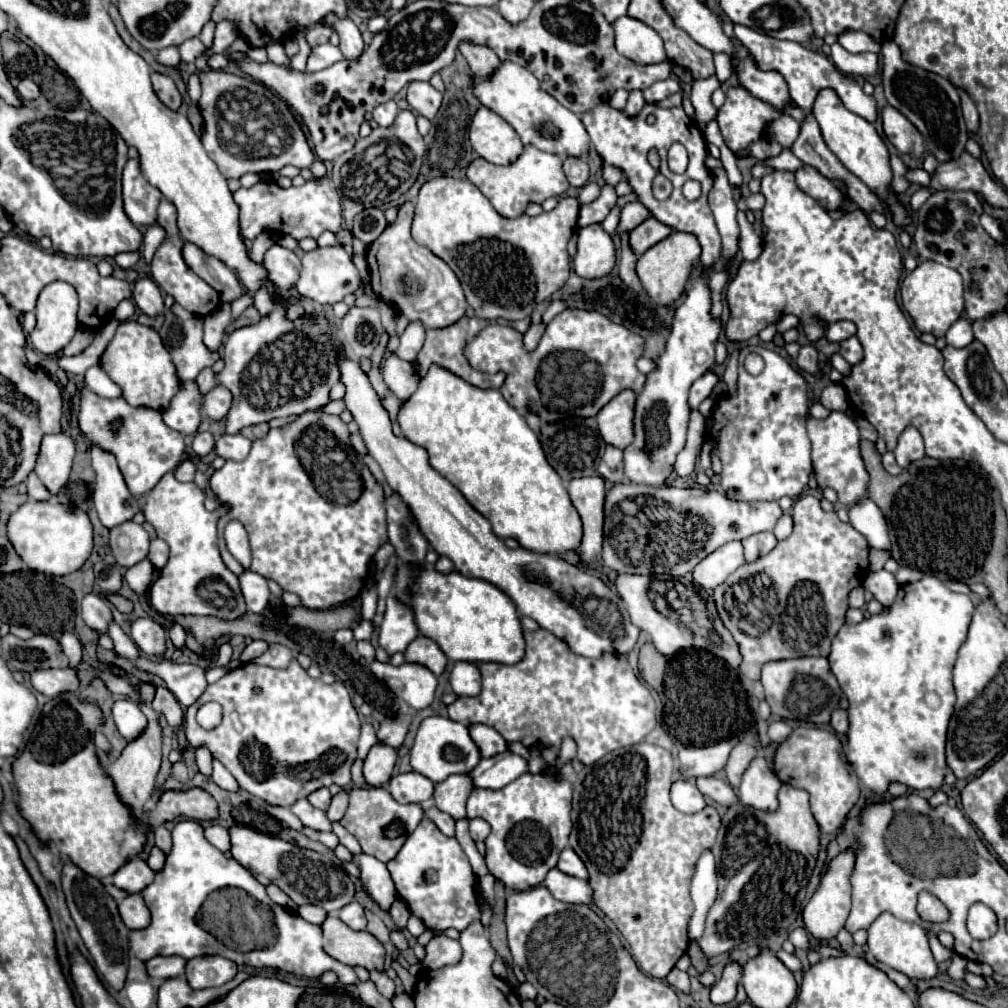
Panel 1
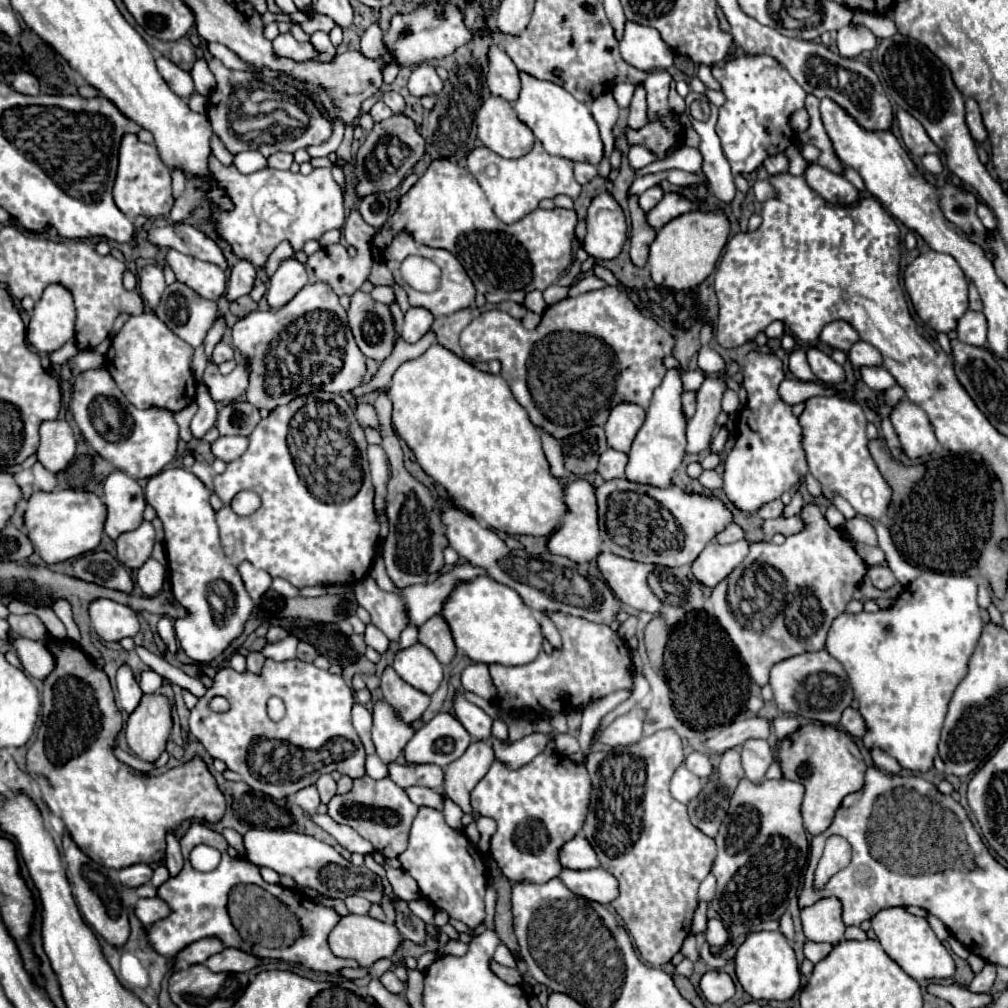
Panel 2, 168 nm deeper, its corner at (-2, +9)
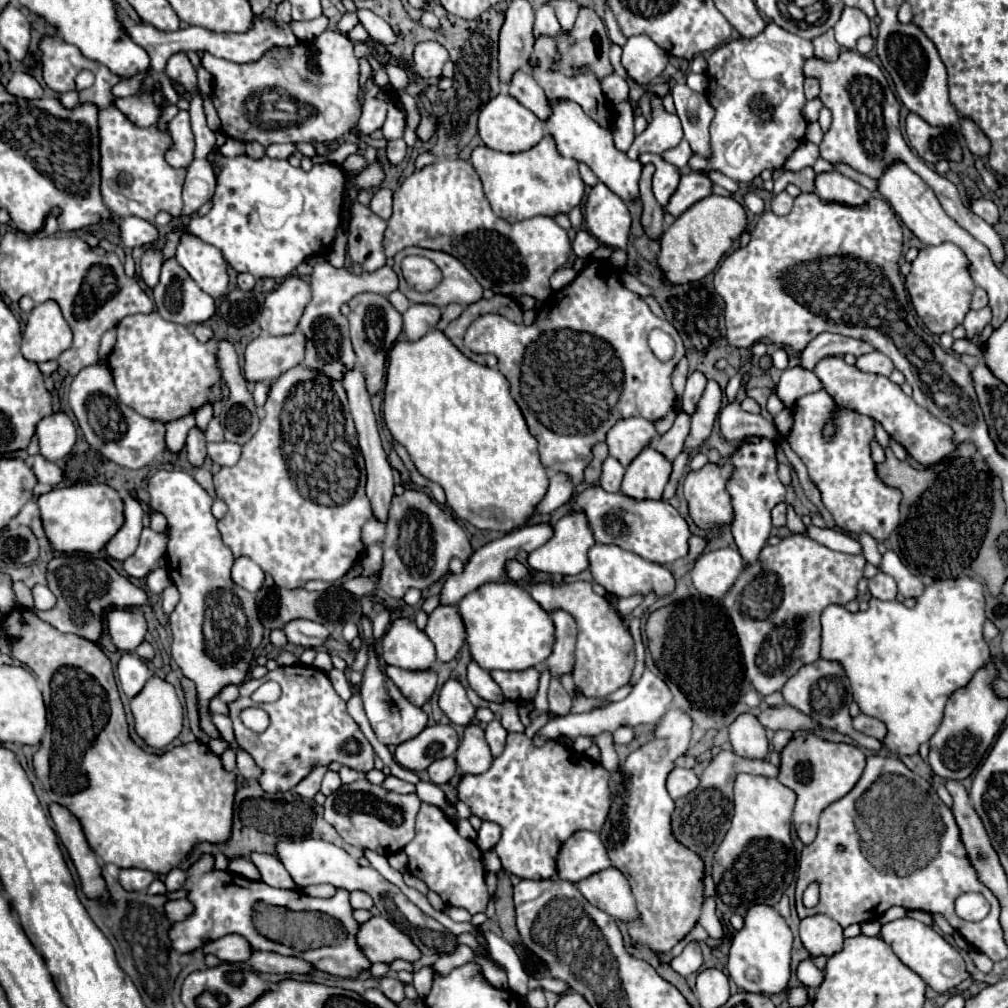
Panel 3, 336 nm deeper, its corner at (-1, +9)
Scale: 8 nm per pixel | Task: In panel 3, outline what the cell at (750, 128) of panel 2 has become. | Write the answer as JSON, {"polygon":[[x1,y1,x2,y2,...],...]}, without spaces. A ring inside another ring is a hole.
{"polygon":[[767,23,765,31,753,39,735,39,729,41,721,47,717,47,711,57,707,59,709,69,709,89,707,89,707,99,715,107,715,119,711,121,711,145,713,153,709,159,693,155,689,161,689,171,681,175,679,187,663,207,665,213,671,213,673,217,679,217,683,211,687,211,693,203,701,201,703,197,711,195,711,181,703,175,703,171,723,171,727,177,735,181,749,183,753,181,763,169,777,169,781,163,803,143,805,139,805,119,801,117,801,107,805,105,805,95,803,95,803,73,801,65,805,57,813,55,813,43,809,39,797,37,793,33,785,33,779,25]]}

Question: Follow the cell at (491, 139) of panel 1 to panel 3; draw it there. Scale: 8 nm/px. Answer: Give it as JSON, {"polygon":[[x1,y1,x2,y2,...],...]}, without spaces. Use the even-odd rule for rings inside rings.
{"polygon":[[497,95,493,97,479,113,479,135,489,149,501,153,521,153,535,147,545,135,545,123,537,119,529,109,525,109,519,101,511,95]]}

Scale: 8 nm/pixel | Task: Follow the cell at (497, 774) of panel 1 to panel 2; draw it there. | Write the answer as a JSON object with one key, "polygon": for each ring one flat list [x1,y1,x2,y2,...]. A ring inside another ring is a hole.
{"polygon":[[556,731,550,733,530,733,528,737,512,743,512,745,502,745,502,741,492,741,496,759,506,763,512,769,518,769,526,763,530,763,538,753,546,749,546,745,556,737]]}

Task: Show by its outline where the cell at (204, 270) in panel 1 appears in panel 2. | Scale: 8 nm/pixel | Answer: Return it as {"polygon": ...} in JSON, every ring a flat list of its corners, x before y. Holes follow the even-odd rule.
{"polygon":[[174,223,166,227,150,227,148,229,148,241,156,247,170,247,180,253,192,255,202,261,216,263,218,267,226,269,226,259,220,251,220,247,206,237,202,231,194,229,186,223]]}

